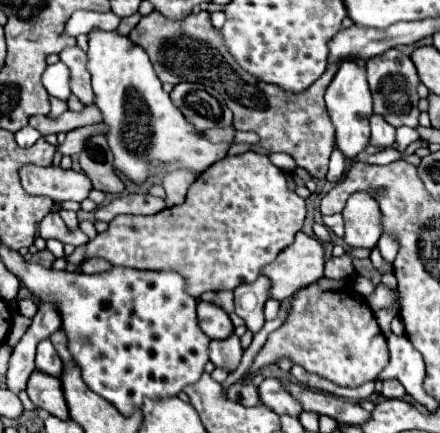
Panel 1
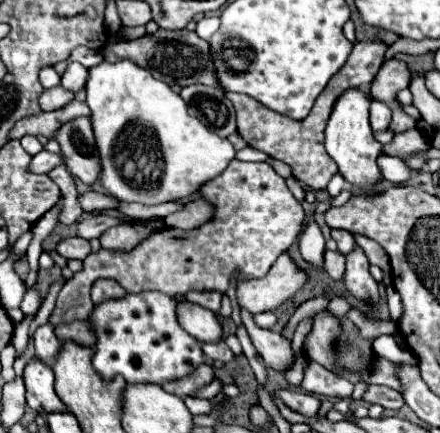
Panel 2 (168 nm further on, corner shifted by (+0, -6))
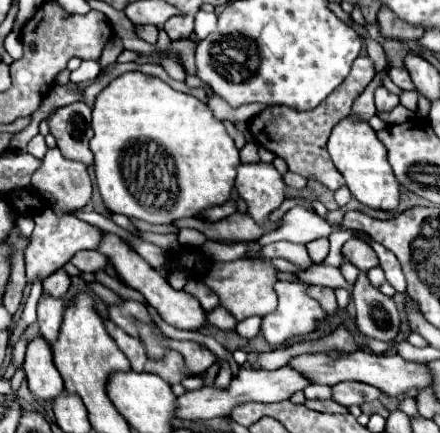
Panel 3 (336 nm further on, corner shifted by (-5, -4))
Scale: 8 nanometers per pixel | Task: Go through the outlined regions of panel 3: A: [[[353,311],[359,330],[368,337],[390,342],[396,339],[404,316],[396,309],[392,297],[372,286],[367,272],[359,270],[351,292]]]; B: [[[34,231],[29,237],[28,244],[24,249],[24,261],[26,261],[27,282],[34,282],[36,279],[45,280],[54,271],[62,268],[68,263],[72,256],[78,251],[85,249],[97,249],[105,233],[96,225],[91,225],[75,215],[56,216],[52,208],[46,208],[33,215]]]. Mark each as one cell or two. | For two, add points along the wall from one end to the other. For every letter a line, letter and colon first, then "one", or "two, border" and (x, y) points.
A: one
B: one

